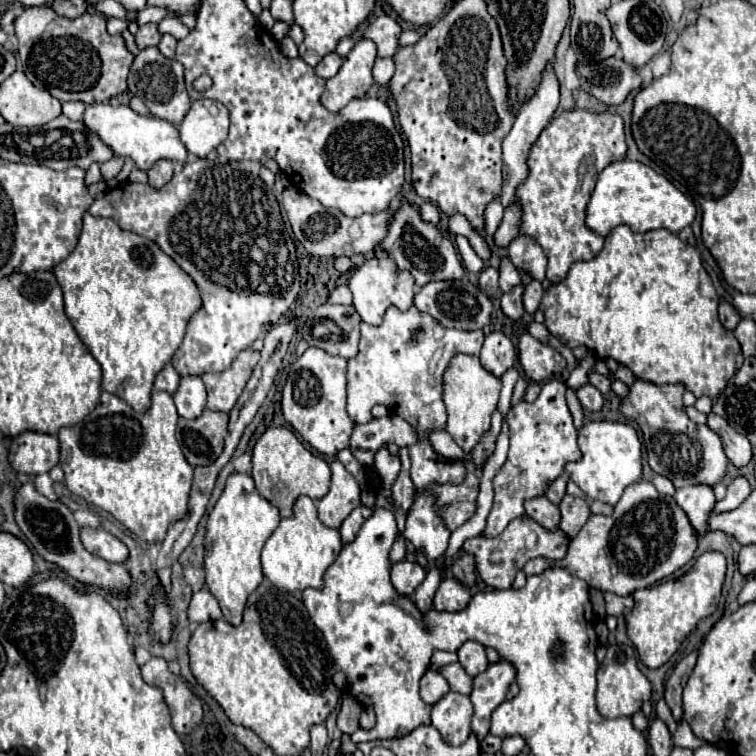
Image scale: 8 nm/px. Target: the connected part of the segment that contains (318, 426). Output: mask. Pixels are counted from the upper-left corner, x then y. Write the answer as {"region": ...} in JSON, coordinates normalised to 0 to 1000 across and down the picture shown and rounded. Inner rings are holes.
{"region":[[[406,460],[401,471],[393,474],[393,479],[385,481],[380,505],[374,511],[372,519],[372,542],[377,556],[388,563],[388,569],[411,587],[411,593],[417,593],[422,601],[427,603],[443,603],[448,595],[462,593],[462,579],[464,571],[470,566],[470,558],[462,553],[459,548],[459,476],[448,474],[448,471],[438,471],[425,460]]]}

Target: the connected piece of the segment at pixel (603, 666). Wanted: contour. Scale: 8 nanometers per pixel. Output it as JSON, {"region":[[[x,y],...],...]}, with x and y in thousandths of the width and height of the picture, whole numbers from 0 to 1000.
{"region":[[[808,849],[803,854],[800,873],[792,878],[790,886],[790,934],[795,947],[816,950],[816,947],[837,947],[848,939],[851,929],[861,923],[861,905],[843,884],[843,868],[835,854]]]}

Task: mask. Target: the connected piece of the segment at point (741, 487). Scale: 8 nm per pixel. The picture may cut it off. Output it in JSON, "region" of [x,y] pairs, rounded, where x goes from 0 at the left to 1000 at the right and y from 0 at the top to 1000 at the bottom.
{"region":[[[975,630],[964,638],[962,643],[962,653],[956,661],[948,661],[946,675],[948,677],[964,677],[972,675],[975,669],[980,669],[985,664],[985,659],[993,653],[993,640],[985,630]]]}

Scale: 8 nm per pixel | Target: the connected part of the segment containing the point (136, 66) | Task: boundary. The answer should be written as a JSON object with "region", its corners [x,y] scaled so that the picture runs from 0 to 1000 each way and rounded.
{"region":[[[208,61],[184,66],[184,71],[179,74],[173,93],[171,93],[171,106],[168,106],[171,122],[176,127],[187,130],[202,153],[237,164],[253,140],[253,130],[245,119],[245,108],[242,108],[242,93],[245,90],[239,87],[239,82],[234,82],[231,77],[218,77],[208,66]]]}

